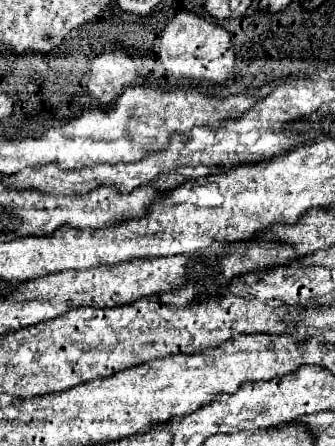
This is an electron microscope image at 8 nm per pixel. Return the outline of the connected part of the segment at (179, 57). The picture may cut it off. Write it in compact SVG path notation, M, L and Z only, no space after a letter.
M178 13L166 25L166 29L160 35L158 57L168 75L186 77L192 81L224 83L232 75L232 69L236 65L230 35L224 29L212 25L210 21L206 21L194 13Z

